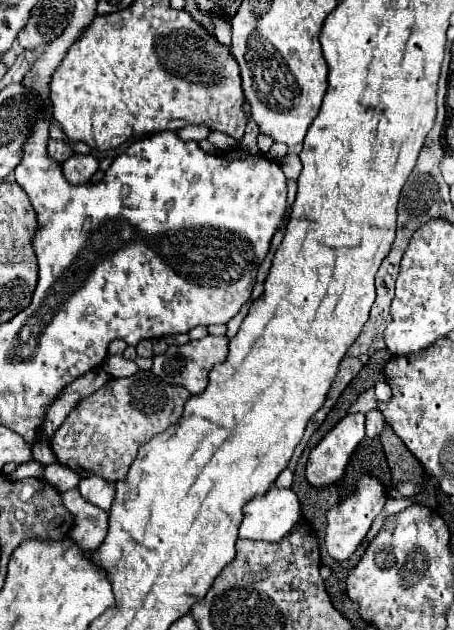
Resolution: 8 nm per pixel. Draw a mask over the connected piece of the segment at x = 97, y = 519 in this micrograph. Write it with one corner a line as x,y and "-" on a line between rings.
71,488
69,492
63,492
63,502
67,504
67,510
75,516
75,528
69,532
69,536
83,546
85,552
95,552
109,530
109,514
91,502
83,500
81,492
77,488

